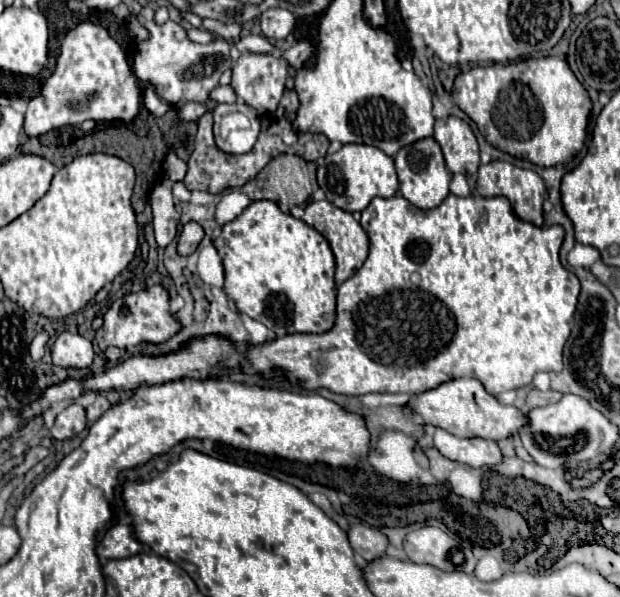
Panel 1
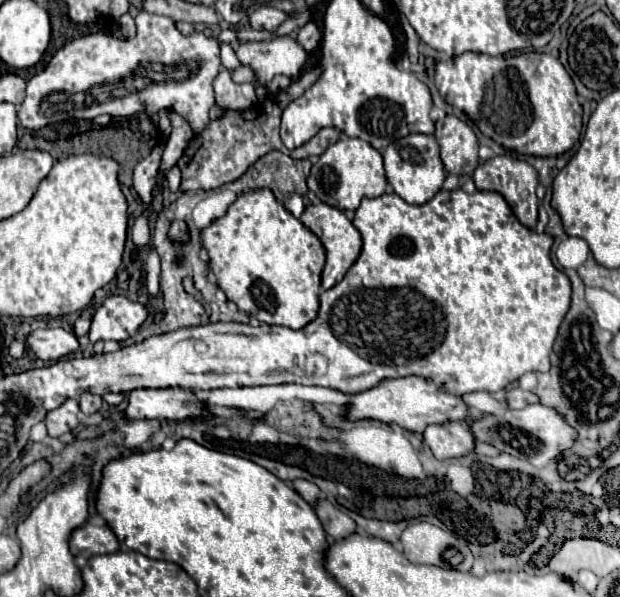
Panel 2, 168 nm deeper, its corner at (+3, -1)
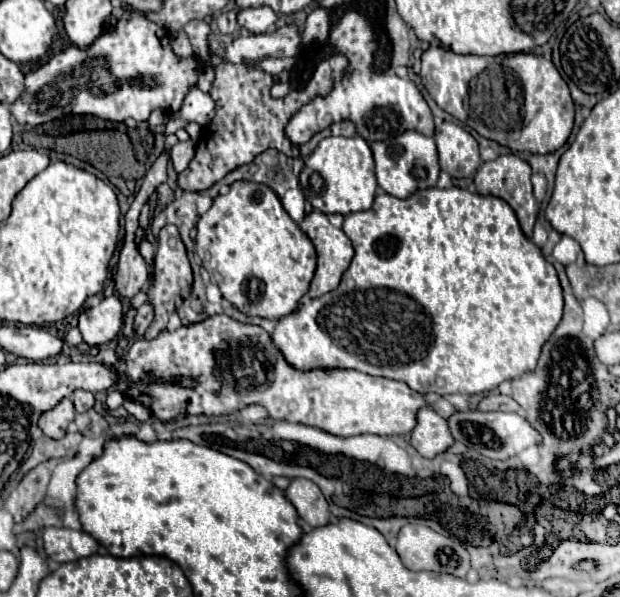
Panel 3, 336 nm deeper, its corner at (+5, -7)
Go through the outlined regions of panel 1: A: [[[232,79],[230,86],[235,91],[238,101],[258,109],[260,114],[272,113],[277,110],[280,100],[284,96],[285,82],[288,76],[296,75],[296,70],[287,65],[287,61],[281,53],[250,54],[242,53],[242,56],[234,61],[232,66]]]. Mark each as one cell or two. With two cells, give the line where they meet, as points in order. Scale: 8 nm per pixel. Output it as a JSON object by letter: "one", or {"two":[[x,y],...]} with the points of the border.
{"A":"one"}

